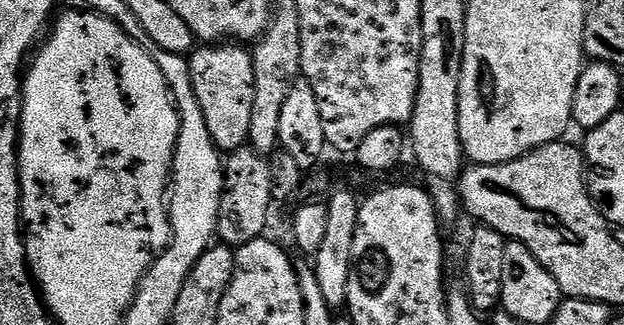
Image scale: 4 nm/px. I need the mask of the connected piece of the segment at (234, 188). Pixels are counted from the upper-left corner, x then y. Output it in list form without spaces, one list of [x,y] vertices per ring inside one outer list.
[[[245,144],[231,151],[223,163],[224,191],[218,208],[216,238],[225,246],[239,248],[250,244],[250,240],[261,237],[268,226],[268,213],[274,207],[270,164],[265,155]]]

